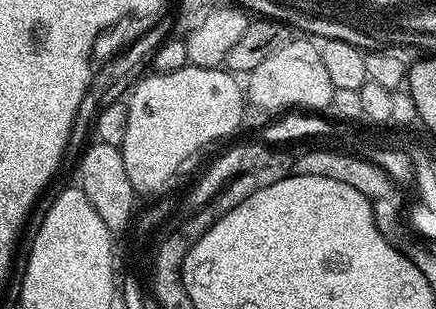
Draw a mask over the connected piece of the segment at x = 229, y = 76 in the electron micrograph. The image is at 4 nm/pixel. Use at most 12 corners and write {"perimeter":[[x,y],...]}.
{"perimeter":[[224,68],[150,72],[119,146],[134,194],[160,194],[241,129]]}

